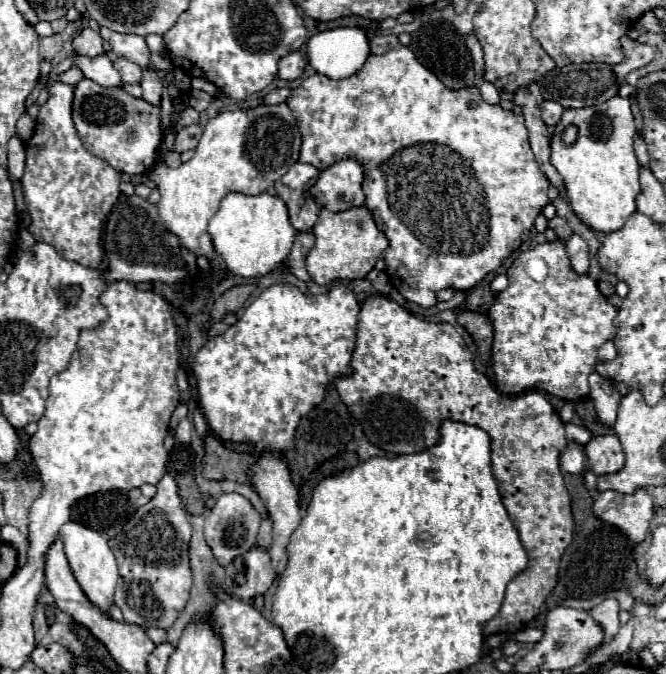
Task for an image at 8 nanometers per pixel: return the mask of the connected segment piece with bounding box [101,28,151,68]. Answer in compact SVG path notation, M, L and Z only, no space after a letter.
M101 28L101 38L111 44L111 50L113 50L117 56L127 58L127 60L131 60L133 64L137 64L137 66L141 66L141 68L151 68L149 48L147 48L143 36L119 34L119 32L113 32L113 30L109 30L109 28Z

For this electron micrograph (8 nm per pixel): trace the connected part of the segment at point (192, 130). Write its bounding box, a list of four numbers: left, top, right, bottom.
[173,124,201,152]

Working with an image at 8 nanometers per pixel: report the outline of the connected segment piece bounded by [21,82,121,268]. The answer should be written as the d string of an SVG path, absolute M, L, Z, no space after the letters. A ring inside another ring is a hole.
M63 82L49 86L49 100L39 108L35 132L25 142L27 166L21 184L35 240L51 244L65 260L97 268L103 258L101 228L121 194L121 174L83 148L71 120L71 100L73 86Z

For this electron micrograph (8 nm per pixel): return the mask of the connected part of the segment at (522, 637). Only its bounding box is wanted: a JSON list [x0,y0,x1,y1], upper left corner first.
[515,628,543,642]

